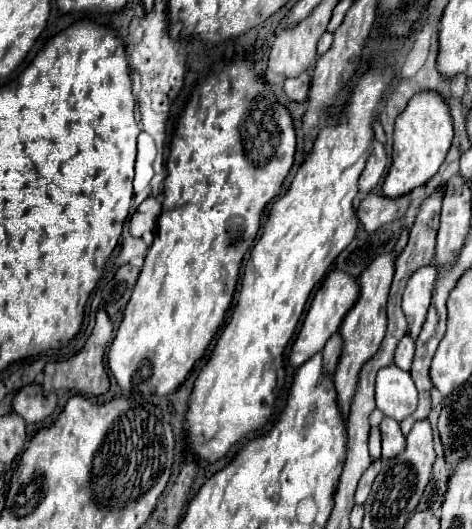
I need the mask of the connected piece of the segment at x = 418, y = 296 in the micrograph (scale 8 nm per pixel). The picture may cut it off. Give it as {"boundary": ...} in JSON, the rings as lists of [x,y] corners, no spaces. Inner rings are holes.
{"boundary":[[[433,265],[424,266],[422,270],[418,270],[406,286],[404,292],[404,300],[402,300],[402,308],[406,314],[406,322],[408,322],[408,336],[410,338],[418,338],[422,324],[426,320],[426,312],[430,306],[430,298],[434,290],[438,272]]]}

